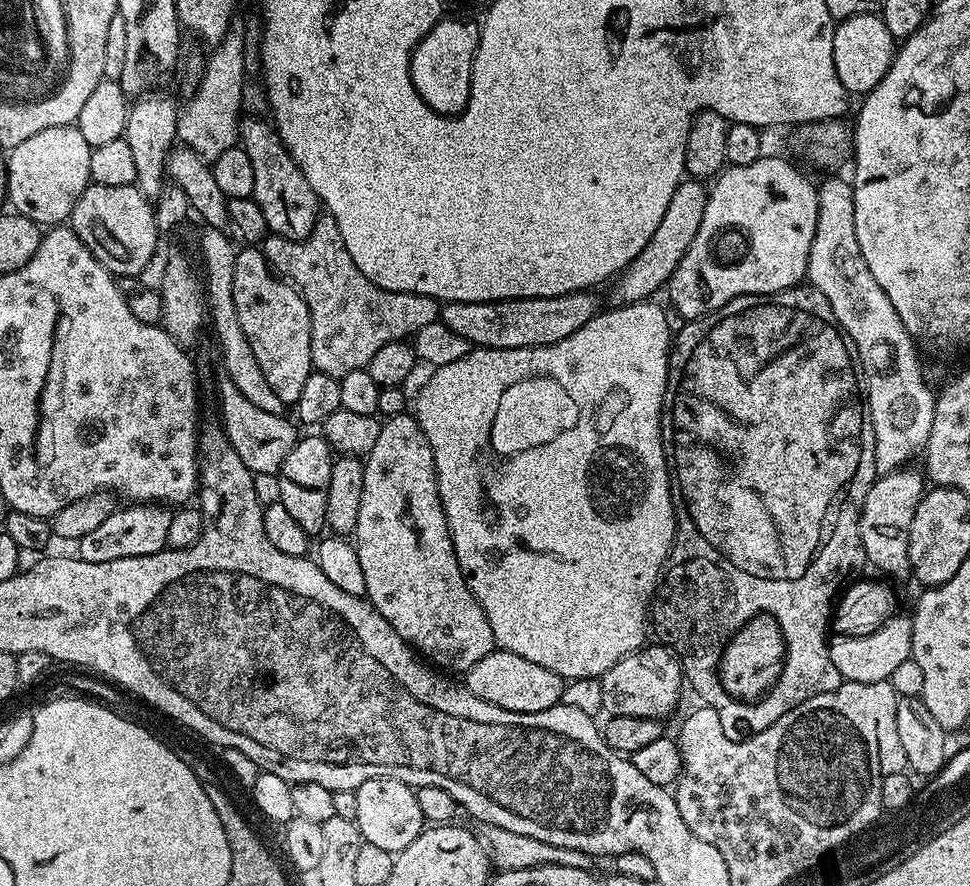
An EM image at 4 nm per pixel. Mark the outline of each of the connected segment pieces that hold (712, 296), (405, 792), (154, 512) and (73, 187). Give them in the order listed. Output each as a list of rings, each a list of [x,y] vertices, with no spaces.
[[[765,154],[760,159],[750,162],[750,166],[725,167],[720,175],[715,177],[711,185],[706,210],[702,214],[702,226],[698,226],[698,234],[694,234],[694,242],[690,242],[690,250],[678,262],[678,270],[667,282],[666,293],[668,300],[676,307],[676,312],[684,316],[685,321],[698,320],[701,316],[709,316],[712,312],[717,312],[726,302],[730,302],[739,296],[769,296],[772,292],[781,292],[787,288],[797,287],[808,275],[808,259],[810,258],[810,246],[814,242],[814,230],[818,226],[818,198],[816,197],[818,188],[811,184],[794,165],[788,160],[783,160],[780,156]]]
[[[389,776],[370,778],[362,782],[362,786],[358,786],[355,793],[358,798],[355,821],[361,841],[395,854],[406,850],[406,846],[410,846],[410,842],[414,842],[414,838],[424,832],[426,821],[418,807],[416,789],[406,782],[398,782]]]
[[[152,502],[117,507],[110,518],[106,518],[94,531],[86,534],[86,538],[78,541],[79,559],[86,562],[114,562],[118,558],[142,558],[165,551],[168,548],[167,534],[172,515],[167,507]]]
[[[68,124],[54,126],[50,130],[41,130],[34,138],[27,138],[16,148],[7,153],[8,156],[8,200],[21,216],[30,218],[41,226],[60,226],[71,217],[78,198],[88,189],[90,183],[90,154],[92,149],[82,138],[82,130]]]

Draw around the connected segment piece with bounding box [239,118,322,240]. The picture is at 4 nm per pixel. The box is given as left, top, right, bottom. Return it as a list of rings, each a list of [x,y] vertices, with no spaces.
[[[244,118],[240,122],[239,143],[246,150],[254,170],[254,190],[251,199],[255,200],[262,210],[271,235],[301,240],[310,234],[310,230],[314,230],[314,222],[318,222],[322,214],[322,205],[314,190],[310,190],[310,182],[306,182],[294,158],[290,158],[275,127],[265,120]]]

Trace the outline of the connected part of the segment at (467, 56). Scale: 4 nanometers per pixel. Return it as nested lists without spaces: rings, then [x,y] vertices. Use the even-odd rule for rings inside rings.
[[[444,6],[435,18],[426,20],[423,33],[407,47],[408,80],[414,82],[414,90],[435,116],[460,118],[468,111],[470,97],[475,89],[476,60],[479,59],[479,47],[483,41],[484,29],[482,16],[458,16],[454,6]]]

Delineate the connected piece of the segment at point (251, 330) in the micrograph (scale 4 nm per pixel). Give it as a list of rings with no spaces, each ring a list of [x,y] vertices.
[[[244,246],[237,251],[232,289],[238,322],[242,322],[246,342],[250,342],[254,358],[258,358],[266,383],[284,405],[295,406],[302,395],[302,385],[314,371],[310,358],[310,310],[306,302],[296,288],[268,267],[263,251],[256,246]]]

